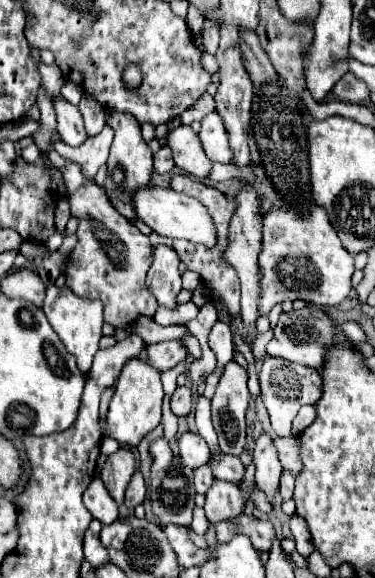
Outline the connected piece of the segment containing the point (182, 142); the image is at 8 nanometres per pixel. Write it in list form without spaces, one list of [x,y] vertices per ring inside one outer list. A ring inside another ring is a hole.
[[[182,125],[176,131],[168,133],[166,145],[172,147],[174,161],[182,171],[192,173],[198,179],[206,179],[210,175],[212,161],[206,157],[200,137],[192,131],[192,127]]]

